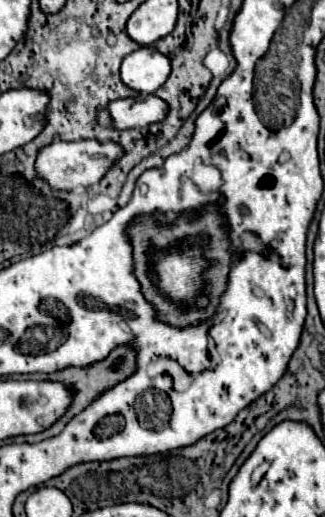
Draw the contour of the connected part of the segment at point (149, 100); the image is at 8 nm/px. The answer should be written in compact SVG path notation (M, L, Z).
M139 93L129 99L117 99L109 103L109 117L115 129L147 127L161 123L169 115L169 103L155 93Z

